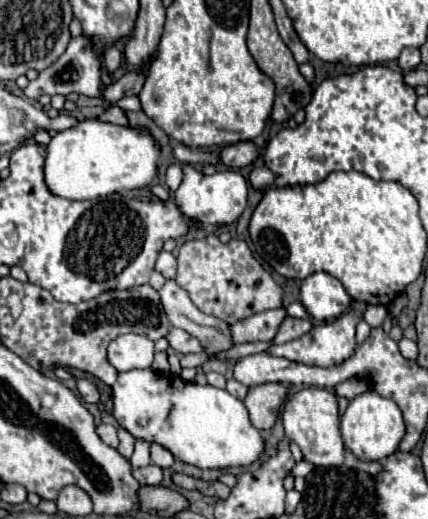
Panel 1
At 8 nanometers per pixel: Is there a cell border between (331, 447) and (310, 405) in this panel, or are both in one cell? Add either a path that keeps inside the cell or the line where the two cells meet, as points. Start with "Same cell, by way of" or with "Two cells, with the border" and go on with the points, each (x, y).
Same cell, by way of (331, 440)

